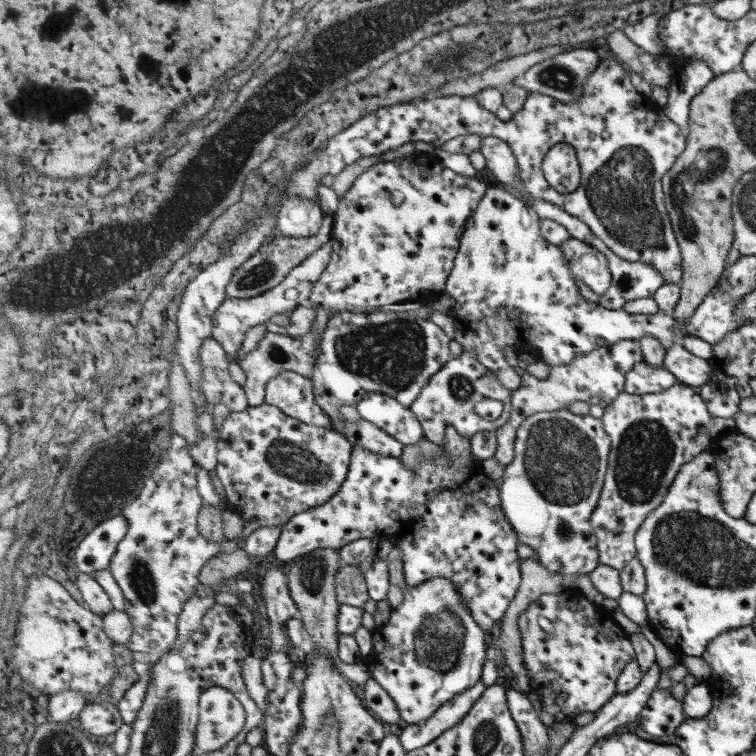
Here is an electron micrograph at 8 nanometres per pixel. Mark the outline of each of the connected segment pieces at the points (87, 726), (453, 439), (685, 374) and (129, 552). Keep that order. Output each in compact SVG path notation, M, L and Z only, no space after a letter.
M108 703L87 705L81 711L79 721L85 731L104 737L117 732L124 723L119 707Z
M453 424L446 427L446 434L447 444L442 447L450 458L423 459L416 471L409 470L402 457L386 457L365 447L354 447L348 480L340 492L329 503L295 515L285 524L274 554L289 566L297 558L320 548L343 549L361 539L384 537L403 551L404 571L410 587L445 576L454 582L479 626L496 633L498 622L509 614L508 606L522 583L523 560L518 553L521 542L503 511L500 487L483 470L483 462L472 457L475 455L472 442L467 437L463 438Z
M682 341L674 343L665 356L664 368L677 377L679 384L699 388L715 380L713 367L708 359L689 352Z
M175 431L171 436L171 447L162 453L151 476L145 480L140 495L121 512L123 517L127 517L130 522L129 533L119 544L109 568L123 589L126 598L126 613L133 623L133 634L127 646L132 651L147 652L153 658L163 656L167 652L165 648L172 648L178 639L181 613L187 601L200 586L200 572L204 565L208 564L210 558L221 553L232 553L243 549L246 540L262 526L257 519L246 521L242 538L236 538L236 540L226 539L222 542L211 543L205 538L199 525L200 512L205 505L198 486L199 467L191 458L191 454L187 452L189 446L187 440Z

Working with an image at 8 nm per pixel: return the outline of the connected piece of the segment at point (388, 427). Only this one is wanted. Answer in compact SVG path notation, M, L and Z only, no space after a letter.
M373 392L356 405L365 420L372 422L399 440L404 446L415 446L425 437L423 424L409 407L403 406L389 394Z

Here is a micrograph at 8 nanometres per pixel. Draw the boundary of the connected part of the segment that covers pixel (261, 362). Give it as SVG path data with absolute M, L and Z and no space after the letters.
M313 328L304 337L299 338L293 338L287 334L276 336L269 333L269 337L263 339L253 352L241 359L240 366L247 374L247 383L244 390L246 391L249 405L260 406L266 403L266 390L269 382L272 382L273 378L276 378L285 370L296 371L298 374L313 380L317 357L320 353L321 336L323 336L323 332L316 330L316 328Z

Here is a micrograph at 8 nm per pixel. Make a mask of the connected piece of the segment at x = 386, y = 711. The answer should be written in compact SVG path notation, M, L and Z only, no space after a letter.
M369 677L361 689L364 704L376 717L395 727L395 722L402 719L393 697L375 680Z

